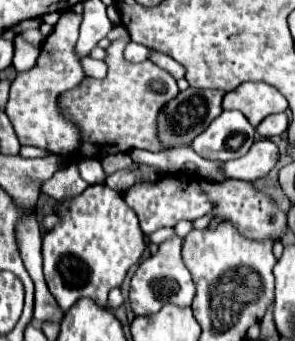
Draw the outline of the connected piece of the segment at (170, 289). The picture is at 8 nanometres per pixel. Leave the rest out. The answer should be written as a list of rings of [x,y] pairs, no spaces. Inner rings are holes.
[[[171,237],[159,245],[159,251],[145,259],[137,273],[131,279],[131,289],[129,289],[129,305],[131,311],[141,317],[141,315],[153,315],[157,313],[165,303],[173,303],[177,307],[189,307],[195,297],[195,283],[191,279],[189,269],[183,263],[181,257],[181,247],[183,239],[181,237]]]

